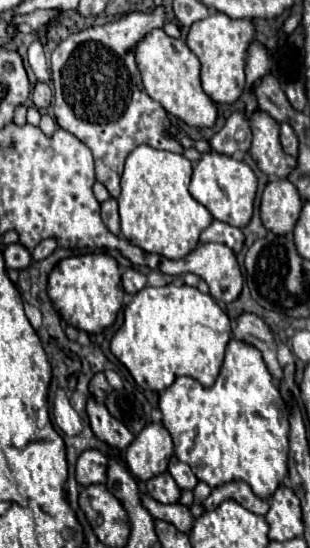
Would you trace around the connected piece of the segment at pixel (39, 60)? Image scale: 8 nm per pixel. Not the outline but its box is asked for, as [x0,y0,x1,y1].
[27,40,49,82]

